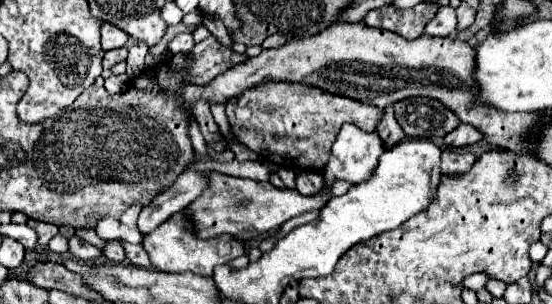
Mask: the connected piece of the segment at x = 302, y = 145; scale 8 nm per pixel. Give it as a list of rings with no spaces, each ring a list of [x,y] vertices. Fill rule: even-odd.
[[[261,83],[245,93],[241,93],[235,99],[229,99],[225,105],[227,117],[233,129],[233,135],[245,143],[249,149],[257,151],[259,155],[265,155],[271,163],[291,169],[291,171],[323,171],[325,163],[329,161],[331,155],[331,145],[335,143],[337,131],[341,129],[343,123],[353,123],[359,129],[373,133],[377,129],[377,123],[383,115],[383,109],[367,105],[367,103],[357,103],[355,99],[345,99],[341,95],[327,93],[323,89],[305,85],[305,83]]]

